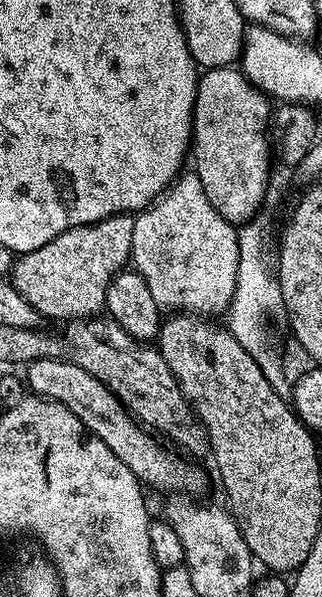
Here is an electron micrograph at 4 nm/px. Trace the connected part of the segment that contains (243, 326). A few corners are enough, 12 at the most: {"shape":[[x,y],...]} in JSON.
{"shape":[[260,220],[239,227],[238,280],[226,328],[283,391],[267,298],[278,282]]}

